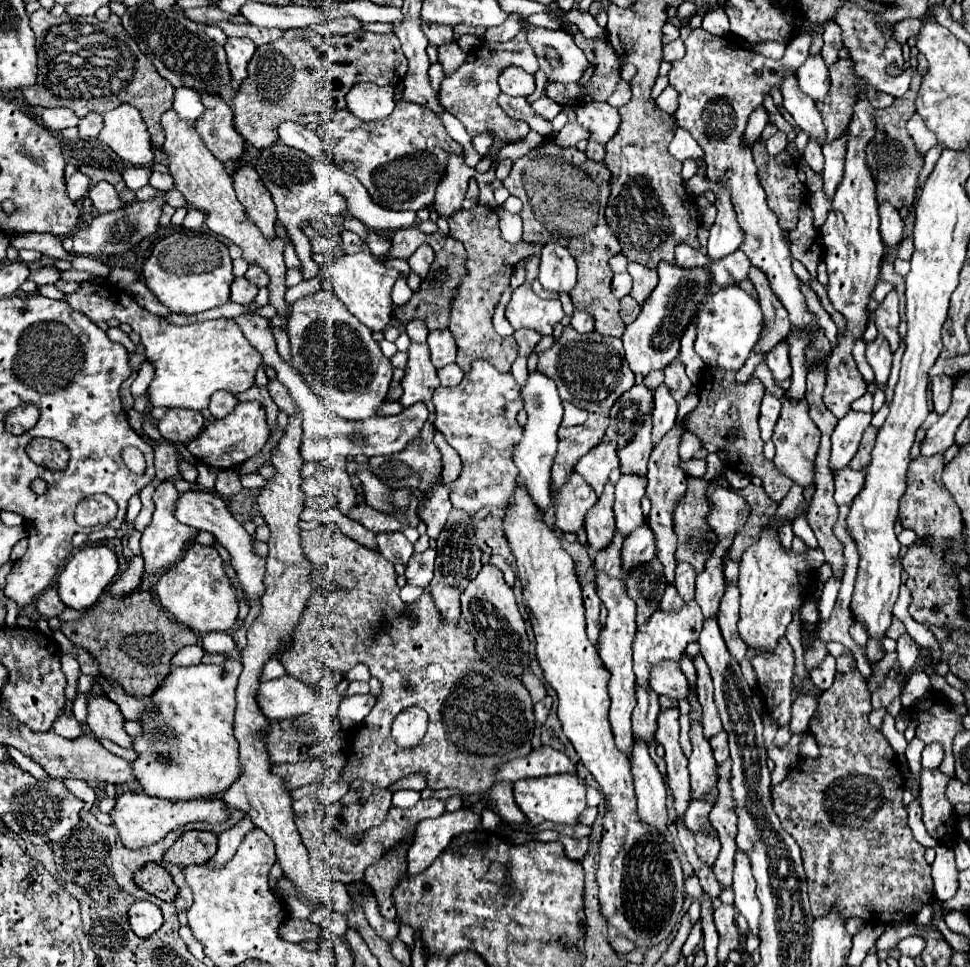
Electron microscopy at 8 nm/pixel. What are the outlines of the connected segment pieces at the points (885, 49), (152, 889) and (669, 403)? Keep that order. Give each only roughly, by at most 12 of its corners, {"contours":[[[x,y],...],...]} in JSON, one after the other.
{"contours":[[[846,2],[836,24],[856,74],[870,88],[902,96],[910,80],[892,24]],[[144,864],[134,884],[162,900],[174,900],[176,886],[160,864]],[[662,382],[654,392],[652,444],[674,428],[678,404]]]}

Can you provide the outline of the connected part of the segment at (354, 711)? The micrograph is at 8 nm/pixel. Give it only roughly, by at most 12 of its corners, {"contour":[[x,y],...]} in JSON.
{"contour":[[372,694],[348,696],[338,720],[344,728],[362,722],[374,708]]}

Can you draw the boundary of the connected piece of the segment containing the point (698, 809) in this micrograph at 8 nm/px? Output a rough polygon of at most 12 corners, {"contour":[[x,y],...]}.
{"contour":[[694,802],[686,810],[688,828],[708,828],[718,832],[708,820],[712,802]]}

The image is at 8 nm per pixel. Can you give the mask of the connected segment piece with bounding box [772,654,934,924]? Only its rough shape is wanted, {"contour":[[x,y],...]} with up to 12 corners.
{"contour":[[852,656],[772,788],[814,918],[934,900],[904,776]]}

